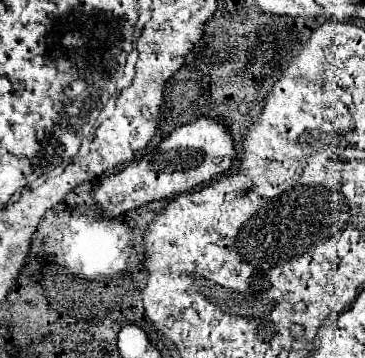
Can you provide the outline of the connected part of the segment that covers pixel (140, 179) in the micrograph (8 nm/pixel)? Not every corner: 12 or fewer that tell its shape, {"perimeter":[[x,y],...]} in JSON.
{"perimeter":[[213,119],[177,127],[93,185],[103,215],[187,193],[231,169]]}

